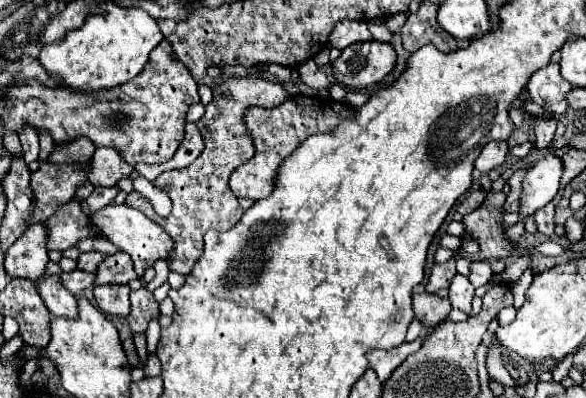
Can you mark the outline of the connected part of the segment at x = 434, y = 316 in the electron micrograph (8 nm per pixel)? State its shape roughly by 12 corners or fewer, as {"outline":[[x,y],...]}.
{"outline":[[413,296],[415,318],[431,328],[449,316],[447,298]]}

